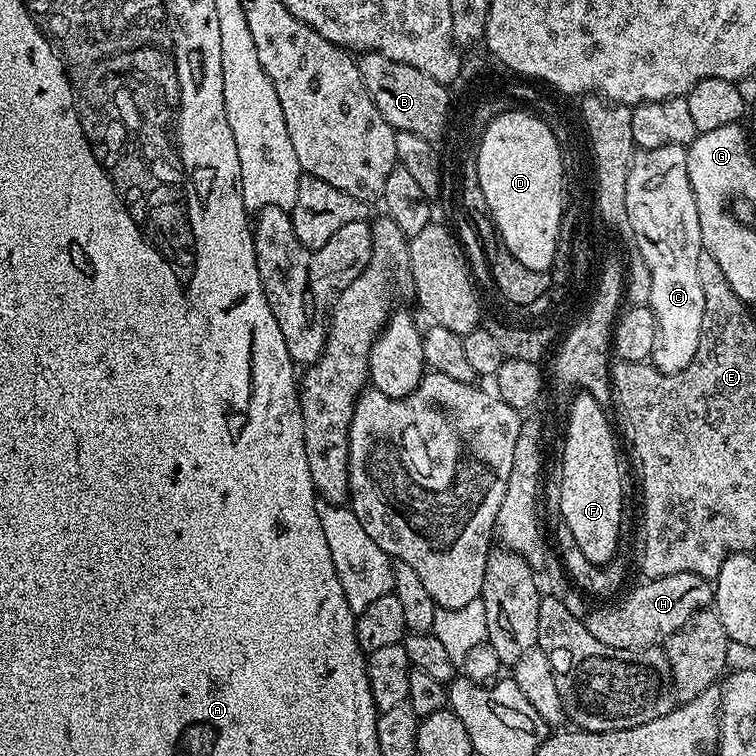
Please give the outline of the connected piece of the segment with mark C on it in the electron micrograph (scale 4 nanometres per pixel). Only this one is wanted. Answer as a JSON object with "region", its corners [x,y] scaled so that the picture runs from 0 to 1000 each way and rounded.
{"region":[[[888,190],[886,193],[870,193],[869,196],[853,196],[843,200],[836,208],[836,218],[828,230],[828,288],[833,294],[833,304],[839,304],[839,315],[849,341],[854,341],[854,352],[860,352],[860,394],[856,406],[861,407],[868,422],[868,451],[860,472],[860,480],[870,489],[881,495],[892,495],[897,489],[907,489],[923,463],[923,452],[929,442],[929,415],[934,410],[934,394],[929,394],[929,377],[923,374],[923,341],[931,327],[929,320],[929,304],[923,299],[923,272],[918,267],[918,251],[913,246],[913,235],[907,225],[910,198],[903,190]]]}

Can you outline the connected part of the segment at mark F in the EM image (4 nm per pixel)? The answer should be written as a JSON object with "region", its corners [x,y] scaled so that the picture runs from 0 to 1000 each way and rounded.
{"region":[[[778,516],[763,517],[755,525],[751,565],[743,578],[746,599],[741,603],[739,687],[754,701],[754,706],[759,706],[759,717],[765,717],[765,728],[770,728],[770,733],[775,733],[780,743],[800,746],[816,739],[817,735],[815,724],[820,720],[820,687],[825,683],[825,635],[820,631],[820,603],[815,599],[817,577],[812,570],[812,561],[806,546],[803,550],[792,533],[795,534],[795,530]]]}

